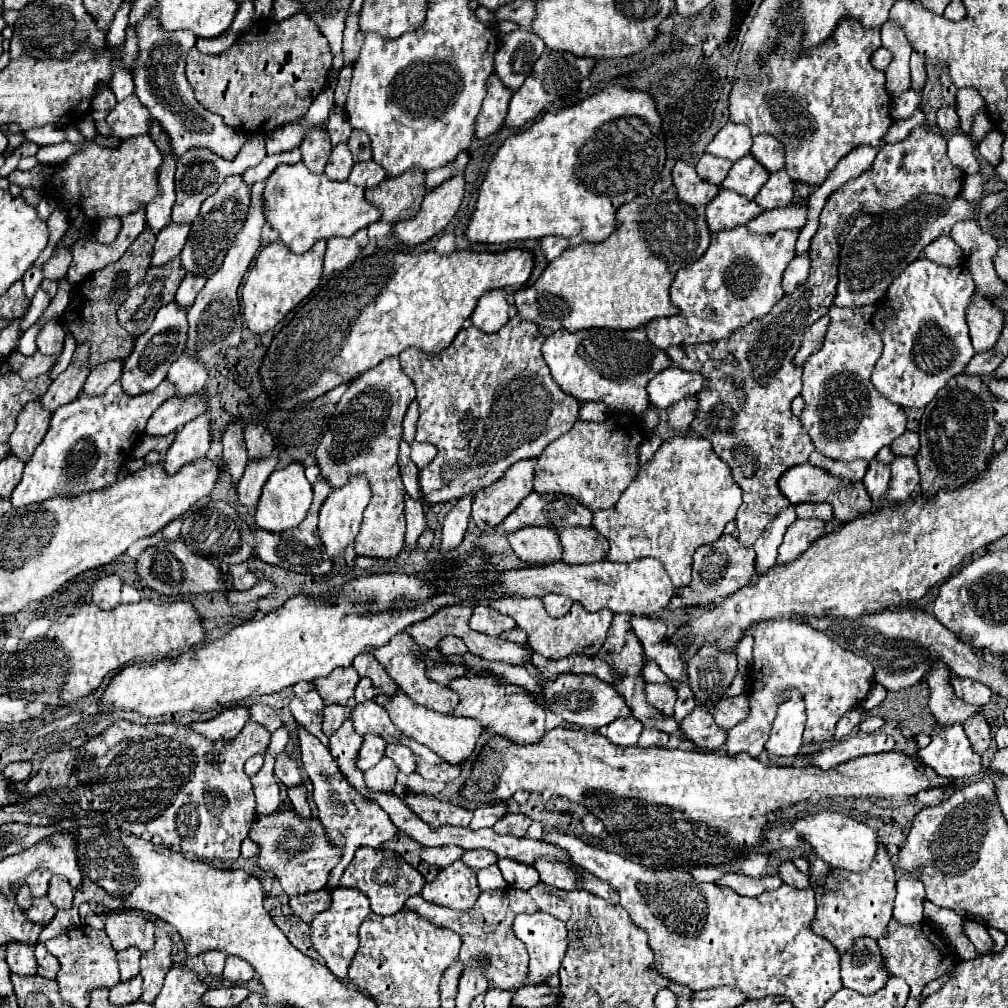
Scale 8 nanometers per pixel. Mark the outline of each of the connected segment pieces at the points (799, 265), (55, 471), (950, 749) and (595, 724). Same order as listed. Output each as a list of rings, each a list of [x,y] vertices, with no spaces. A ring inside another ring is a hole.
[[[809,254],[795,256],[793,262],[789,262],[789,266],[787,266],[785,274],[783,274],[783,286],[785,286],[787,294],[791,294],[795,288],[799,288],[807,280],[809,268],[811,268]]]
[[[163,380],[157,386],[157,390],[147,392],[147,394],[139,394],[139,396],[127,394],[121,388],[121,382],[115,382],[99,396],[81,394],[73,402],[61,406],[57,412],[53,412],[51,426],[49,426],[49,432],[45,434],[43,442],[37,446],[37,450],[31,456],[31,460],[25,464],[23,478],[17,484],[17,488],[13,490],[13,494],[11,494],[13,506],[19,508],[19,506],[43,502],[43,500],[49,500],[49,498],[59,496],[59,494],[63,494],[63,496],[79,496],[83,492],[103,490],[103,488],[111,486],[119,478],[119,466],[129,458],[131,446],[143,436],[149,416],[171,396],[175,396],[175,386],[169,380]]]
[[[937,723],[931,736],[931,744],[919,750],[917,756],[923,766],[929,766],[939,776],[947,776],[953,780],[983,774],[981,756],[973,754],[963,726],[949,726],[949,730],[945,730]]]
[[[563,674],[553,682],[544,680],[543,697],[547,709],[559,714],[569,722],[577,724],[585,730],[597,730],[601,726],[611,724],[617,718],[631,716],[631,710],[627,708],[623,696],[615,690],[615,686],[595,678],[595,676],[579,676],[579,674]]]

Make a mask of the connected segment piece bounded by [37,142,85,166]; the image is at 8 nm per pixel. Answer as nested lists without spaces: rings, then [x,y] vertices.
[[[61,142],[61,144],[51,144],[51,146],[43,146],[37,152],[37,160],[41,164],[55,164],[55,162],[63,162],[67,160],[71,154],[83,150],[83,144],[71,144],[71,142]]]

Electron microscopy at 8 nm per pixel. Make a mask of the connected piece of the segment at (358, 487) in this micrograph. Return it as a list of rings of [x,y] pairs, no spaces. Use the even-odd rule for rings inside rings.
[[[353,476],[345,486],[335,488],[323,502],[321,512],[319,512],[319,536],[321,536],[329,556],[333,556],[333,560],[337,558],[337,552],[343,552],[347,546],[353,544],[353,538],[357,536],[357,530],[361,526],[363,512],[365,512],[369,500],[371,500],[369,480],[365,476]]]

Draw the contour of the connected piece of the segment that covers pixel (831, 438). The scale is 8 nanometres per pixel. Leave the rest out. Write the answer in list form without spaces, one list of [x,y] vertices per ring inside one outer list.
[[[885,302],[863,306],[861,310],[845,310],[831,306],[831,326],[821,350],[811,354],[803,366],[803,400],[805,410],[801,424],[809,432],[815,450],[833,460],[871,460],[875,454],[905,432],[905,412],[881,398],[873,390],[869,378],[877,358],[881,356],[883,318],[893,314]]]

